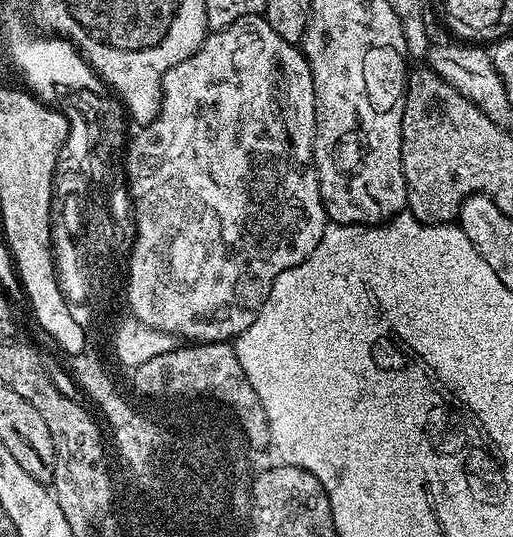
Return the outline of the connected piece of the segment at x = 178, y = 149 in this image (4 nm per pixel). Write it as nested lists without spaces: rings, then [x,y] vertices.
[[[265,16],[245,17],[232,27],[207,32],[204,43],[184,63],[176,63],[162,80],[162,105],[158,117],[151,125],[141,126],[138,134],[129,138],[124,149],[126,180],[132,202],[132,248],[128,259],[128,284],[125,294],[129,300],[130,311],[148,327],[177,335],[190,343],[204,341],[233,342],[256,319],[260,307],[281,273],[296,267],[320,243],[328,218],[322,206],[318,172],[314,166],[314,132],[316,131],[316,107],[314,101],[314,80],[310,68],[299,46],[290,45],[267,23]]]

